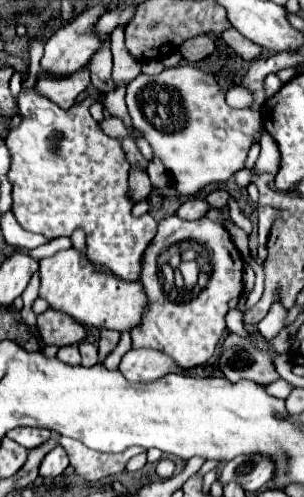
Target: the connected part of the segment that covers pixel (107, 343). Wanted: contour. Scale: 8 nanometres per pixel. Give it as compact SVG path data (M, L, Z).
M99 329L99 333L101 333L101 339L99 339L99 361L103 361L115 349L115 345L119 343L121 333L111 331L111 329Z

